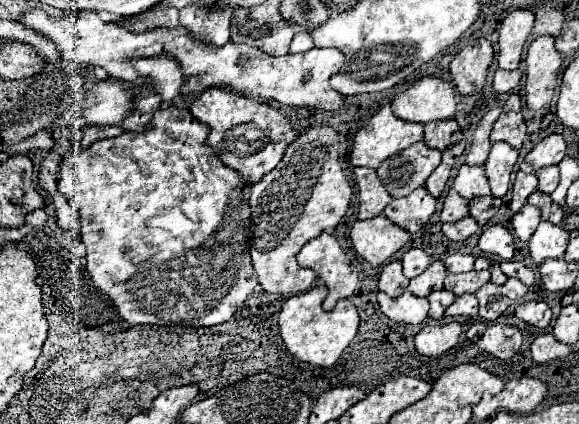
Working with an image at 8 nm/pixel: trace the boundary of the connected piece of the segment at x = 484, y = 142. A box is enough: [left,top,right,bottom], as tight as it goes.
[466,106,502,166]

